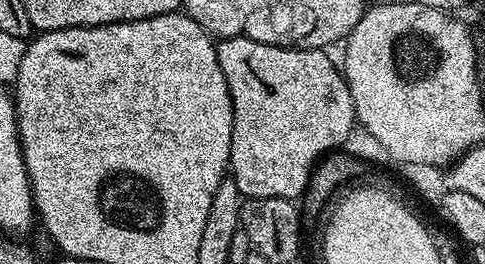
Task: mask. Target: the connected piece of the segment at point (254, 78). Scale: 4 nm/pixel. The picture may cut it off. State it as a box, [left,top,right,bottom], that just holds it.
[218,37,356,199]

